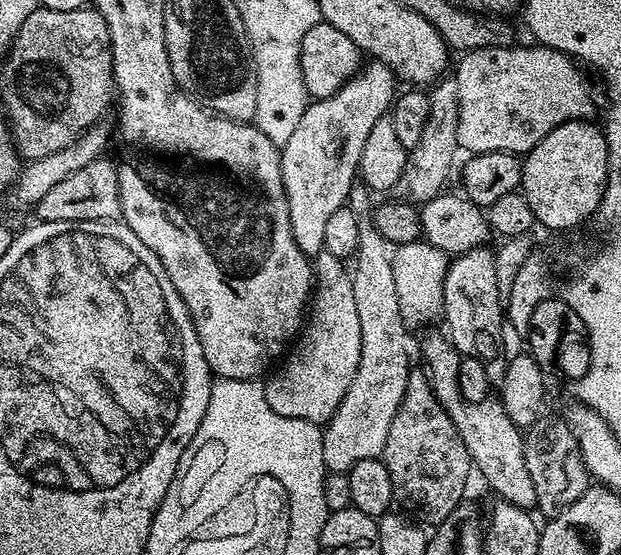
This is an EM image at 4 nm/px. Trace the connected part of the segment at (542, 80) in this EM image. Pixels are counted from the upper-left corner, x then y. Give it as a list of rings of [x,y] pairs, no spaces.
[[[513,43],[506,45],[492,45],[488,49],[474,49],[463,54],[464,57],[460,61],[460,66],[454,70],[454,76],[458,83],[458,143],[460,149],[469,154],[474,153],[493,153],[494,151],[502,151],[503,153],[514,153],[523,155],[532,150],[535,145],[540,142],[546,135],[550,135],[550,131],[554,127],[558,127],[567,121],[587,121],[595,118],[596,113],[596,97],[592,94],[592,85],[588,82],[589,74],[573,58],[567,53],[551,49],[539,43],[531,43],[532,45],[519,45]]]

